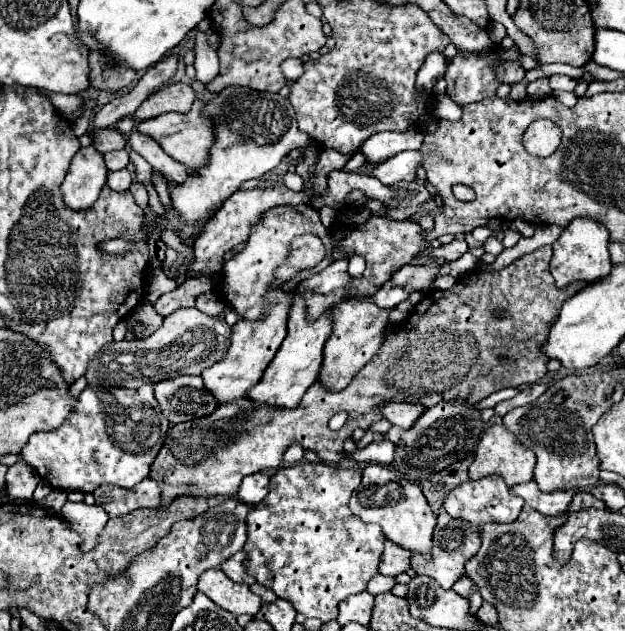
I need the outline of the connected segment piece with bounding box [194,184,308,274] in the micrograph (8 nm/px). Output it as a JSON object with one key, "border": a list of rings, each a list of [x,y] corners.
{"border":[[[272,184],[272,186],[266,186],[266,188],[252,188],[252,190],[236,190],[224,202],[224,206],[214,214],[214,218],[206,224],[202,236],[194,242],[194,252],[196,252],[194,274],[214,274],[214,272],[218,272],[224,252],[242,244],[242,242],[246,242],[248,236],[250,236],[252,226],[262,218],[262,214],[266,210],[270,210],[272,206],[300,204],[300,202],[308,202],[308,190],[294,192],[294,190],[286,188],[284,184]]]}

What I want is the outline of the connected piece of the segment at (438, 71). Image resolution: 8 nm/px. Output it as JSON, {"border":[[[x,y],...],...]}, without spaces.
{"border":[[[430,52],[422,64],[422,68],[418,70],[418,78],[416,78],[416,86],[420,90],[432,90],[434,84],[444,76],[446,72],[446,58],[440,52]]]}

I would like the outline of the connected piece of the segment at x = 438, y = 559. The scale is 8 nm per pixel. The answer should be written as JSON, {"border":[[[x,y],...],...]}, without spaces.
{"border":[[[440,510],[432,542],[434,542],[432,556],[424,558],[422,554],[414,554],[410,564],[416,570],[416,574],[426,574],[426,576],[434,578],[442,588],[452,588],[452,584],[464,576],[464,562],[468,558],[472,558],[480,548],[480,528],[472,526],[464,520],[456,520],[456,518],[448,516],[446,510]]]}

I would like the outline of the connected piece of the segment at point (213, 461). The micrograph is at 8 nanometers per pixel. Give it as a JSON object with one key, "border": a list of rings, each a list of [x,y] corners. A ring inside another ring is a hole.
{"border":[[[542,246],[542,248],[538,248],[536,252],[524,254],[522,258],[518,258],[516,262],[512,262],[510,266],[502,268],[500,272],[484,272],[484,270],[478,270],[478,268],[476,268],[476,272],[470,272],[470,274],[458,278],[458,282],[456,282],[450,290],[436,290],[436,288],[434,288],[434,290],[426,292],[424,298],[422,298],[422,302],[416,306],[414,314],[410,316],[408,326],[406,326],[404,330],[398,330],[398,332],[386,332],[386,342],[382,344],[378,356],[376,356],[376,358],[374,358],[362,372],[358,372],[358,374],[354,376],[354,380],[352,380],[344,390],[340,390],[340,392],[332,392],[332,390],[328,390],[326,386],[322,386],[320,380],[316,380],[316,384],[310,386],[310,390],[304,394],[302,402],[300,402],[298,408],[294,408],[294,410],[286,410],[286,408],[278,408],[278,406],[254,406],[254,402],[252,402],[252,408],[242,408],[240,404],[220,404],[220,406],[218,406],[212,414],[208,414],[208,416],[194,418],[194,420],[190,420],[190,422],[180,422],[180,424],[176,424],[176,426],[172,426],[172,428],[168,430],[168,438],[166,438],[166,442],[164,442],[164,446],[162,446],[162,450],[160,450],[160,454],[156,456],[156,460],[154,460],[154,464],[152,464],[152,472],[150,472],[150,478],[154,478],[154,480],[160,484],[160,488],[162,488],[162,506],[166,508],[174,498],[178,498],[178,496],[192,496],[192,494],[194,494],[194,496],[206,496],[206,498],[210,498],[210,496],[218,496],[218,494],[234,496],[234,494],[238,492],[238,486],[240,486],[240,482],[242,482],[244,476],[254,474],[254,472],[276,470],[276,468],[282,464],[282,456],[284,456],[286,448],[288,448],[292,442],[300,442],[306,450],[316,450],[322,462],[334,462],[334,464],[336,464],[336,462],[342,462],[342,458],[344,458],[344,446],[342,446],[344,440],[352,434],[352,430],[354,430],[356,426],[368,430],[374,422],[380,422],[380,420],[382,420],[382,406],[384,406],[384,404],[390,404],[390,402],[414,402],[414,404],[422,404],[422,406],[426,406],[426,408],[432,408],[432,406],[436,406],[436,404],[440,404],[440,402],[450,402],[450,400],[464,400],[464,402],[468,402],[468,404],[476,404],[476,402],[480,402],[482,398],[486,398],[486,396],[490,396],[492,392],[498,392],[498,390],[502,390],[502,388],[506,388],[506,386],[524,386],[524,384],[534,384],[534,382],[538,382],[538,380],[548,372],[548,370],[546,370],[546,362],[548,362],[548,360],[546,360],[546,356],[540,352],[540,344],[546,340],[550,326],[556,322],[562,304],[564,304],[570,296],[574,296],[574,294],[578,294],[582,288],[586,288],[586,284],[590,284],[590,282],[574,282],[574,284],[570,284],[570,286],[566,286],[566,288],[556,288],[554,278],[552,278],[550,270],[548,270],[550,258],[552,258],[552,246]],[[342,410],[348,414],[348,420],[346,420],[346,424],[344,424],[342,430],[332,432],[332,430],[328,428],[328,420],[330,420],[334,414],[342,412]]]}

